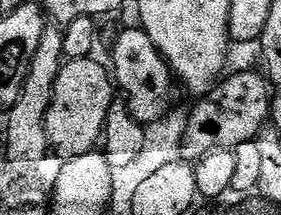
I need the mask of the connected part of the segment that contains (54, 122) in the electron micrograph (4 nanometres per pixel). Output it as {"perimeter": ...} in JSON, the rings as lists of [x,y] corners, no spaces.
{"perimeter":[[[96,57],[68,59],[55,80],[55,92],[45,117],[45,131],[49,150],[57,153],[58,159],[92,154],[102,141],[108,109],[115,97],[115,82],[107,66],[105,71],[104,64],[97,61]]]}

